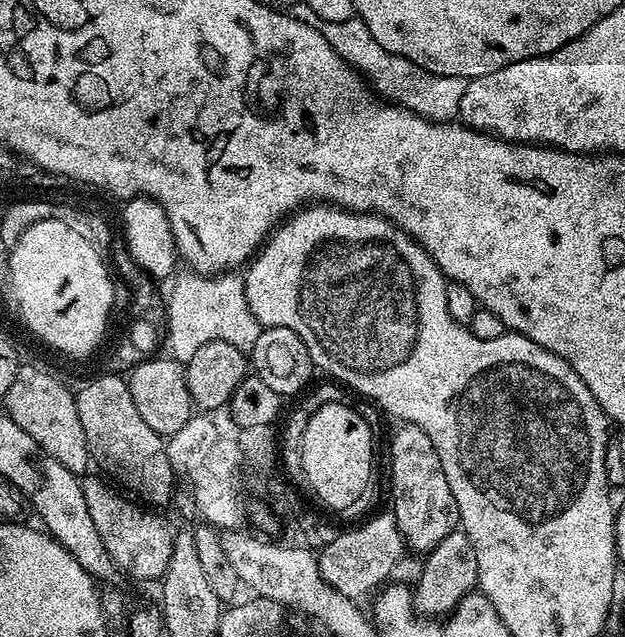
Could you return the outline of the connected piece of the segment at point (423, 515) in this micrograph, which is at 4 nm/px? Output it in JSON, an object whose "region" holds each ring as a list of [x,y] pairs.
{"region":[[[411,422],[402,423],[400,427],[389,440],[391,470],[387,476],[393,479],[391,515],[406,545],[412,551],[414,548],[420,554],[427,554],[439,546],[447,534],[458,531],[457,503],[455,494],[451,494],[451,486],[447,486],[447,474],[443,474],[443,462],[439,462],[439,454],[435,454],[431,438]]]}

